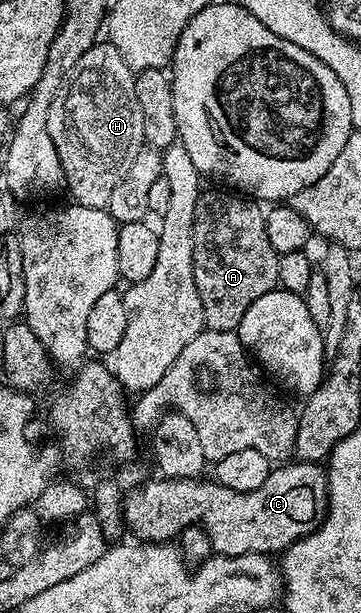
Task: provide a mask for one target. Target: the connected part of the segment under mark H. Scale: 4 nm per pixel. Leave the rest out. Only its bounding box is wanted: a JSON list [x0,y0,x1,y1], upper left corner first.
[48,40,147,209]

